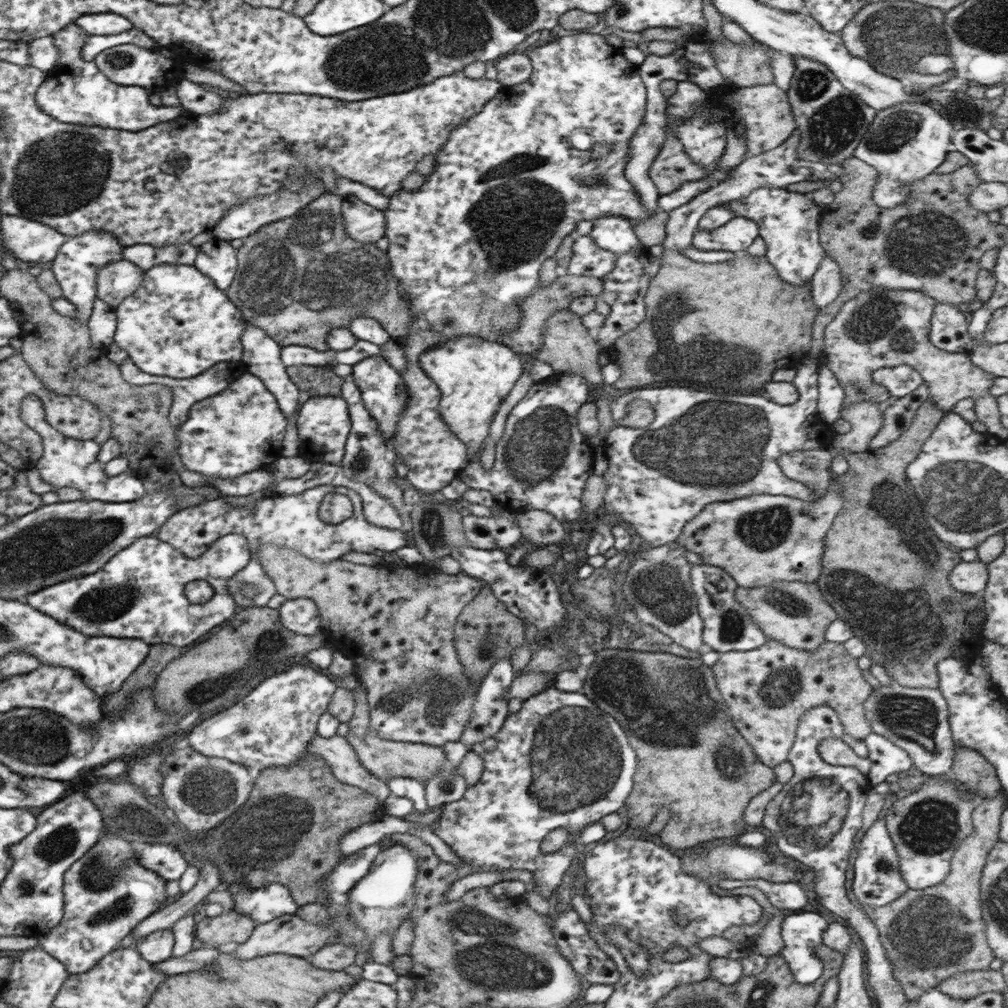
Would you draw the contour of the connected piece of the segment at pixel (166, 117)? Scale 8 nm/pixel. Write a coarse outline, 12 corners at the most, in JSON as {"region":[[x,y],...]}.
{"region":[[72,23],[39,108],[66,124],[140,132],[187,114],[84,60]]}

